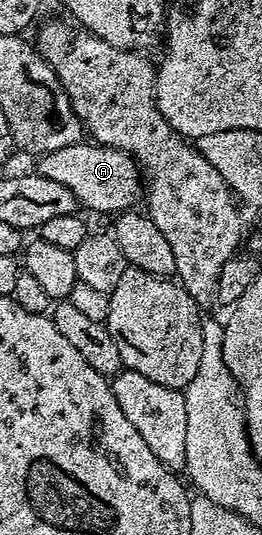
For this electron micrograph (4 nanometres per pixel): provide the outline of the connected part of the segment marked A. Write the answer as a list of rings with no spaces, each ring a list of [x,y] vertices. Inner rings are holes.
[[[82,141],[75,145],[67,145],[67,149],[55,149],[55,153],[47,153],[36,160],[36,174],[51,177],[51,181],[59,181],[59,185],[67,185],[71,193],[75,193],[78,204],[82,208],[90,207],[93,211],[113,211],[120,213],[134,206],[137,198],[143,195],[143,172],[137,163],[125,151],[114,147],[103,147],[92,141]]]

